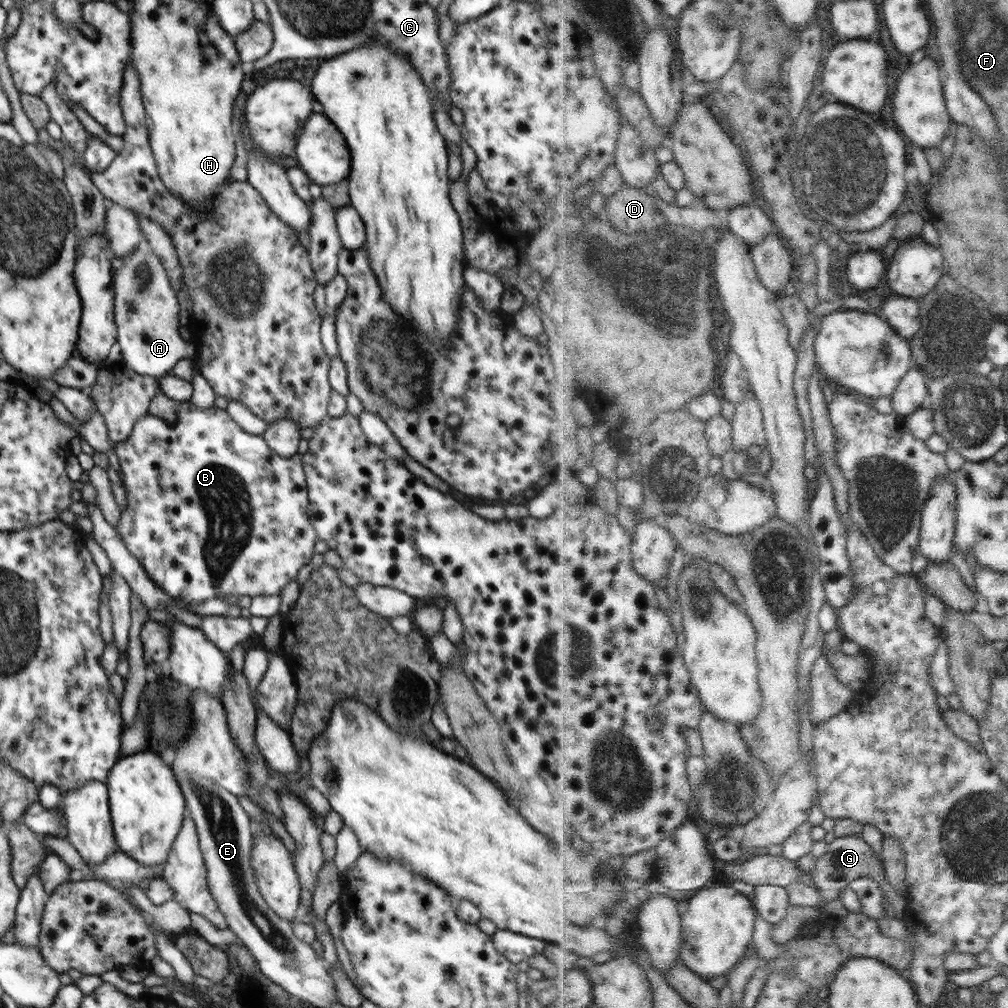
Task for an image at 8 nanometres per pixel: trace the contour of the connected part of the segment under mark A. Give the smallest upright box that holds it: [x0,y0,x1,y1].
[113,234,198,377]

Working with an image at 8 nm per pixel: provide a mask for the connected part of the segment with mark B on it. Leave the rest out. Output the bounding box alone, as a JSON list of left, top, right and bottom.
[113,400,318,613]

